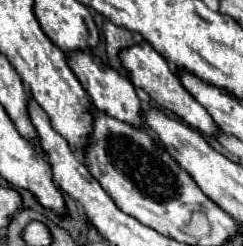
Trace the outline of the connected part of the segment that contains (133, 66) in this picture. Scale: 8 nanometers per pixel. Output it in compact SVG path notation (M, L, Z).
M140 42L136 46L132 46L132 50L124 50L124 54L120 54L120 62L124 62L124 66L128 66L128 78L130 82L136 86L136 88L142 88L144 92L150 94L150 98L166 108L166 110L172 110L176 116L180 116L190 128L194 130L200 130L204 134L214 134L216 130L216 124L214 120L210 118L210 114L184 90L184 86L180 84L180 78L176 74L172 74L166 58L162 54L158 54L156 50L152 50L152 46L148 46L148 42Z

